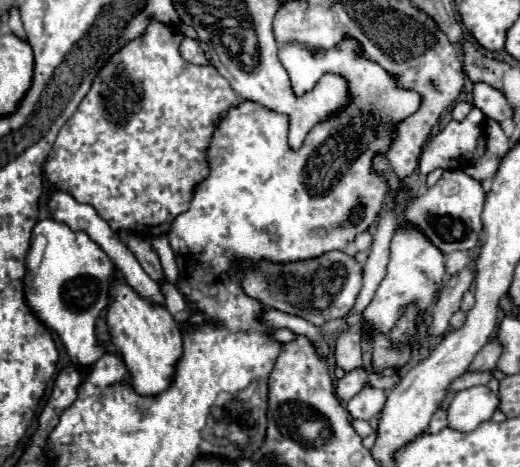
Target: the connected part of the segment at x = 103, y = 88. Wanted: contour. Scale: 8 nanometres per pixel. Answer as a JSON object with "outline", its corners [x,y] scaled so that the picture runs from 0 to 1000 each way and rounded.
{"outline":[[[288,43],[281,69],[258,86],[250,86],[250,94],[235,99],[208,133],[204,141],[196,141],[188,150],[188,163],[181,167],[181,180],[173,184],[173,197],[162,206],[162,214],[154,218],[150,236],[135,248],[135,257],[123,266],[123,274],[115,278],[96,330],[92,330],[92,343],[88,343],[88,355],[85,355],[85,373],[88,381],[115,407],[131,411],[142,428],[150,428],[154,437],[173,437],[188,463],[196,463],[212,488],[219,497],[231,497],[231,493],[246,493],[246,497],[258,497],[281,514],[292,514],[300,505],[312,505],[327,493],[327,480],[365,445],[365,428],[373,424],[373,403],[396,385],[396,377],[404,373],[404,351],[396,343],[396,325],[404,317],[404,300],[408,300],[408,287],[412,287],[412,274],[419,270],[419,261],[435,248],[435,240],[442,240],[442,231],[458,227],[462,223],[462,210],[458,201],[442,188],[438,171],[431,163],[423,163],[423,154],[412,146],[412,141],[377,141],[377,137],[365,137],[358,128],[350,128],[346,111],[346,73],[335,64],[335,56],[327,51],[312,51],[304,43]]]}

